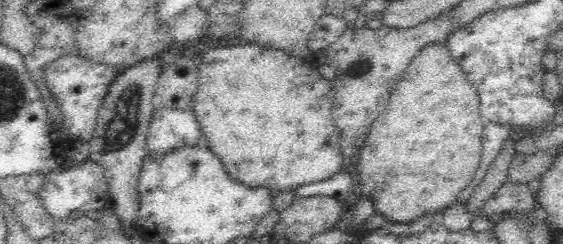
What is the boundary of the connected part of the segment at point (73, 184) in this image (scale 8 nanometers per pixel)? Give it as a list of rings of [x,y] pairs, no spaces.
[[[82,160],[69,169],[51,171],[45,178],[44,190],[40,192],[42,206],[53,215],[56,221],[67,218],[73,210],[86,212],[93,210],[99,213],[111,210],[111,195],[107,179],[99,164]]]

